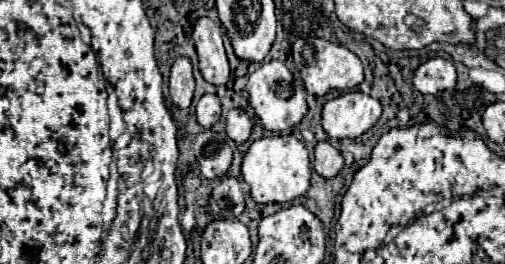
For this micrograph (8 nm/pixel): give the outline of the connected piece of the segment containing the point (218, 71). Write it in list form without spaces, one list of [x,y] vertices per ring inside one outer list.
[[[201,17],[193,29],[193,41],[199,55],[199,69],[207,83],[225,85],[231,71],[223,47],[223,31],[209,17]]]

